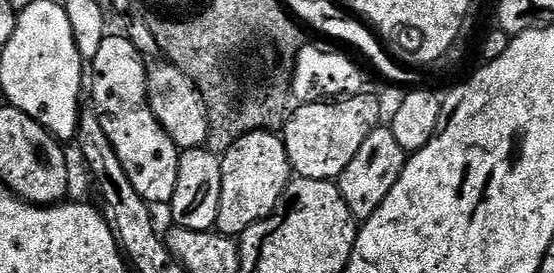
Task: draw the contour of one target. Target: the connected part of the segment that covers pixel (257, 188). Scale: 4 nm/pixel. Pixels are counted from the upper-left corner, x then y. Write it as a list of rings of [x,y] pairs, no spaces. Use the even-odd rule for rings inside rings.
[[[255,130],[241,135],[221,157],[221,204],[217,208],[215,230],[238,236],[245,232],[245,228],[274,214],[292,177],[289,156],[278,133]]]

